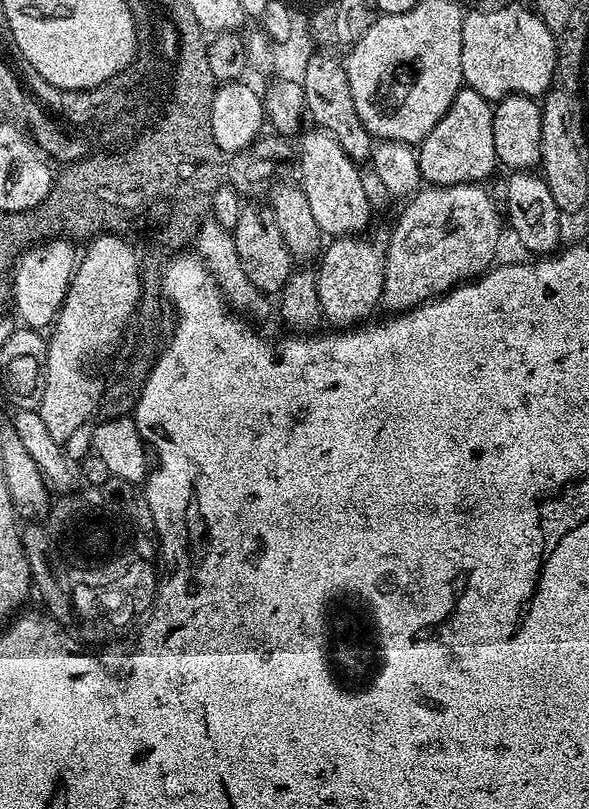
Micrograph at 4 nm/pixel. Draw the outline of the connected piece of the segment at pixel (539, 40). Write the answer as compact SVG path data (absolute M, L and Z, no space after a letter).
M504 4L501 8L476 8L465 15L462 26L462 74L464 84L489 102L508 95L540 98L558 76L556 43L546 22L531 7Z

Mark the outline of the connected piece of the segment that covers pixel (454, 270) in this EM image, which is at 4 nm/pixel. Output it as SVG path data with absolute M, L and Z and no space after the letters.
M460 183L454 186L438 187L436 185L426 186L418 190L404 205L405 208L401 212L391 234L389 240L386 240L385 256L384 256L384 280L383 280L383 298L381 303L383 307L390 309L390 312L408 311L409 308L419 307L423 303L427 303L429 299L435 299L445 292L453 290L457 284L467 283L477 276L484 275L489 268L495 263L495 256L500 244L500 224L502 228L502 216L496 209L495 199L492 194L488 194L483 185Z

